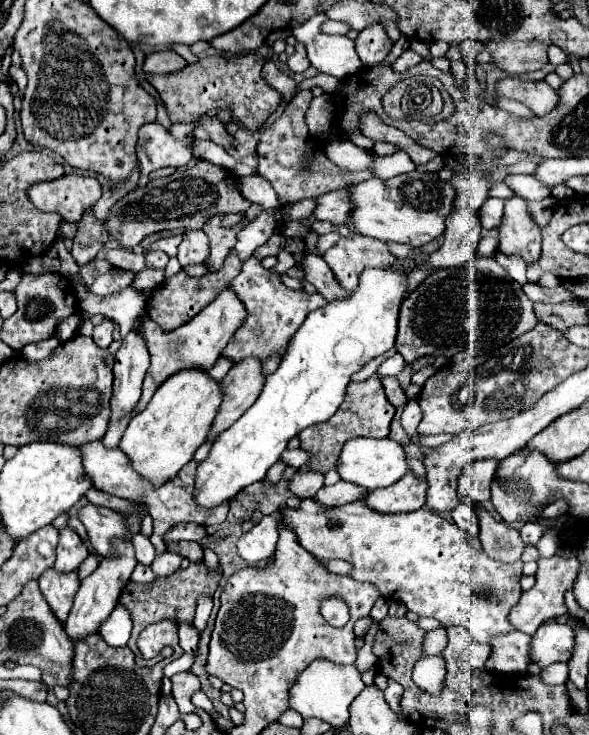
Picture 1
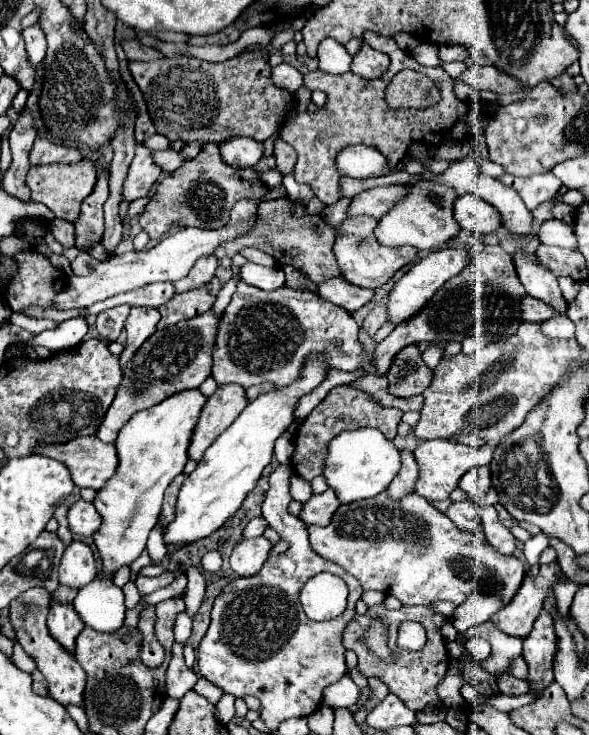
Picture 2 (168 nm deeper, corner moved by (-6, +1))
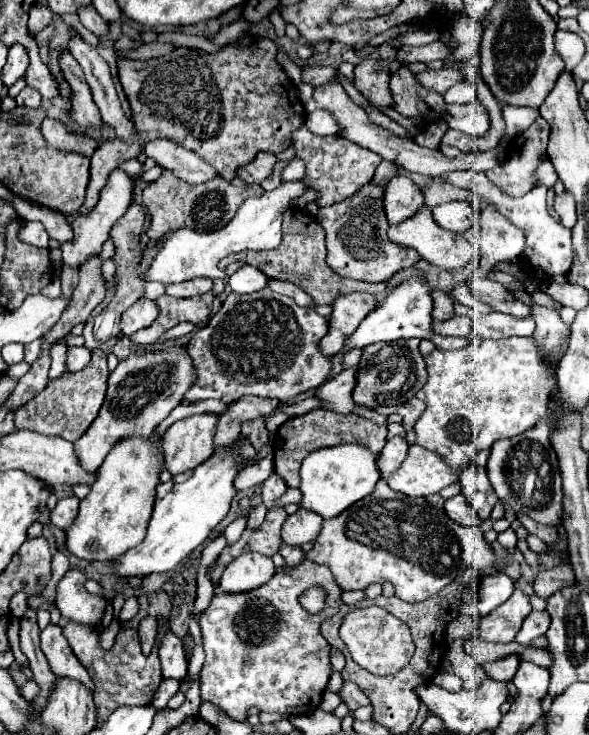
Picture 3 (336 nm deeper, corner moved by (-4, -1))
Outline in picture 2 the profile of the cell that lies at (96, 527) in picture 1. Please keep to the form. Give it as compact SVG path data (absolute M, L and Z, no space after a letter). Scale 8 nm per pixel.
M78 500L74 506L70 506L68 510L68 522L70 522L70 530L74 534L92 538L94 532L100 528L102 524L102 516L98 514L98 510L94 508L92 502L86 500Z

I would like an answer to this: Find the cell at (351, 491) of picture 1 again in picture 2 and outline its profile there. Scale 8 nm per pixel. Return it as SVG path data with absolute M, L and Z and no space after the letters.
M328 488L326 492L312 496L312 498L304 504L304 510L302 510L300 518L302 518L308 526L310 526L310 524L326 526L338 506L340 506L340 502L338 502L336 492L334 492L332 488Z

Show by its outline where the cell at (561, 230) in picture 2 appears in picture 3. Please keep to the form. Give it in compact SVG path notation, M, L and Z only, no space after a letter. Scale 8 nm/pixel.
M472 170L452 171L445 173L443 176L452 185L468 189L474 196L478 196L480 200L492 204L502 216L506 216L516 228L520 228L526 236L526 246L518 258L518 264L524 268L524 272L530 278L536 278L538 282L552 278L556 274L566 274L572 266L572 240L570 240L570 230L560 226L546 208L546 190L544 186L536 186L532 188L524 198L504 198L504 194L500 194L498 186L492 186L492 182L488 182L484 172L473 172Z

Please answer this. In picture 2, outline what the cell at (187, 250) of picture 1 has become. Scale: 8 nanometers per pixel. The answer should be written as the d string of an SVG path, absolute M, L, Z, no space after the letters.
M202 256L202 258L198 258L198 262L188 272L188 276L182 278L182 280L178 280L178 282L174 282L176 292L186 292L186 290L198 288L202 284L208 284L212 280L216 268L218 268L218 260L214 256Z

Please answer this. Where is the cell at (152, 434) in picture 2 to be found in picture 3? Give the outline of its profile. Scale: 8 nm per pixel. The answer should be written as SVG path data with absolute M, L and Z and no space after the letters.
M126 438L118 442L112 452L106 456L102 466L96 472L96 482L90 486L90 494L80 500L80 512L70 528L66 528L66 550L76 558L86 560L112 560L116 554L124 554L132 546L140 544L144 538L144 526L148 526L148 518L152 516L152 502L156 500L156 486L160 482L160 464L162 464L162 450L158 444L152 444L150 438Z

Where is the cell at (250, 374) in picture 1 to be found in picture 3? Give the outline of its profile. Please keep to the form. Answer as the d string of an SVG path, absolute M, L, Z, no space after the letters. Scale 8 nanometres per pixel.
M198 414L178 420L166 430L162 440L164 464L172 476L196 468L214 454L216 422L214 414Z

